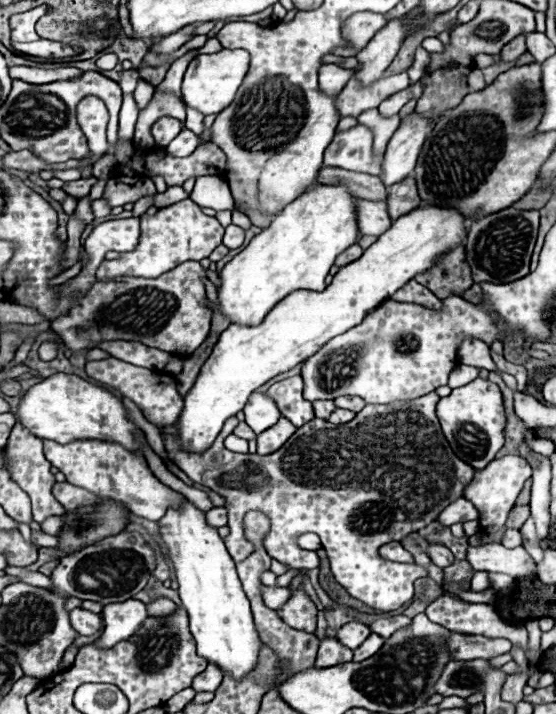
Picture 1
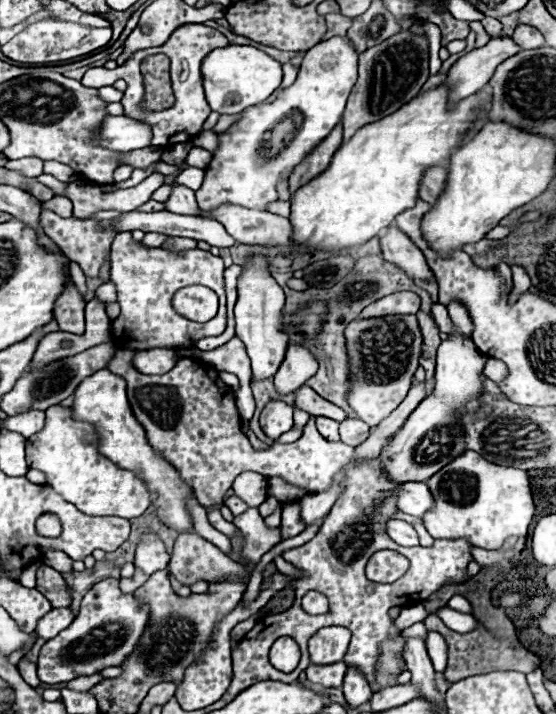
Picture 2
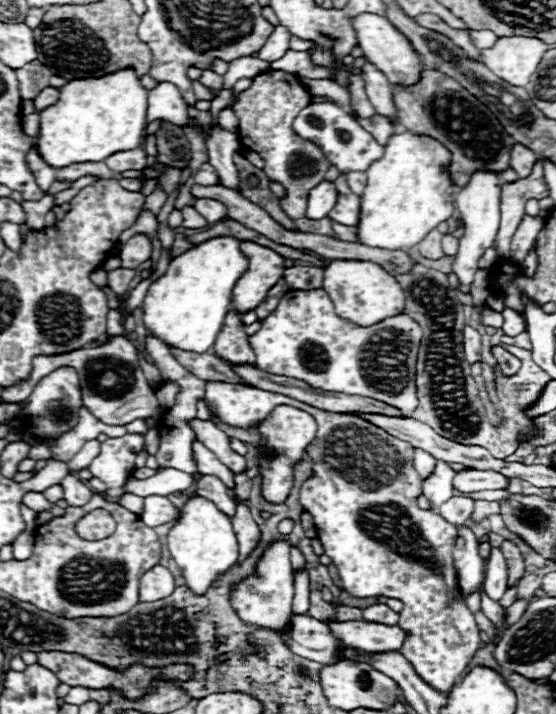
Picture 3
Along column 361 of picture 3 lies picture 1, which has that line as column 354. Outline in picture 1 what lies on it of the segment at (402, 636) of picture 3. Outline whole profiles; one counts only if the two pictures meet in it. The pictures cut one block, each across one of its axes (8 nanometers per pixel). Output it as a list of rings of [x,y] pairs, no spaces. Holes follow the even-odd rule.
[[[348,622],[348,624],[344,624],[344,626],[338,630],[336,638],[338,638],[344,646],[356,650],[370,634],[372,634],[372,630],[370,630],[366,624],[362,624],[362,622]]]

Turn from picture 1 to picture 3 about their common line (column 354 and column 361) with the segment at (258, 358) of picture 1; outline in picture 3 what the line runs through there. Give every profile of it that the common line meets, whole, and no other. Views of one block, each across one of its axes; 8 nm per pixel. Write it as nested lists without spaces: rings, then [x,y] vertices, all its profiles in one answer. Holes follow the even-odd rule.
[[[332,260],[324,268],[324,290],[334,302],[336,314],[358,326],[370,326],[404,310],[404,290],[398,280],[380,268],[380,264],[364,260]]]

